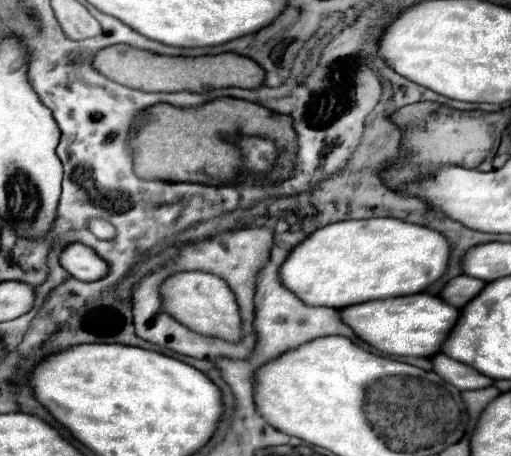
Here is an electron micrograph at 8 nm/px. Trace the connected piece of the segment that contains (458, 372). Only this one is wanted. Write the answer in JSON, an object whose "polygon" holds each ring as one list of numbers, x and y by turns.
{"polygon":[[441,352,437,356,431,356,431,364,433,364,433,372,439,374,445,382,453,384,457,390,479,390,493,384,493,380,489,380,487,376,475,372,475,368,455,362,453,358]]}

